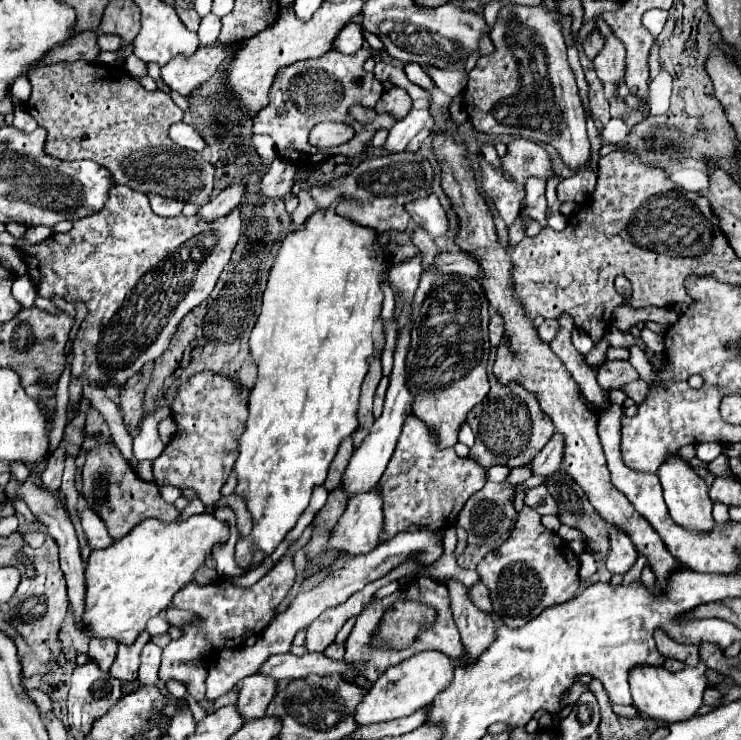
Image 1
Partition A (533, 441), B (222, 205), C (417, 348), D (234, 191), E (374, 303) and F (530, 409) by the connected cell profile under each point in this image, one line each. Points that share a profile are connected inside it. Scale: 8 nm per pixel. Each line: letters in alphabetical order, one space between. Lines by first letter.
A F
B D
C
E

